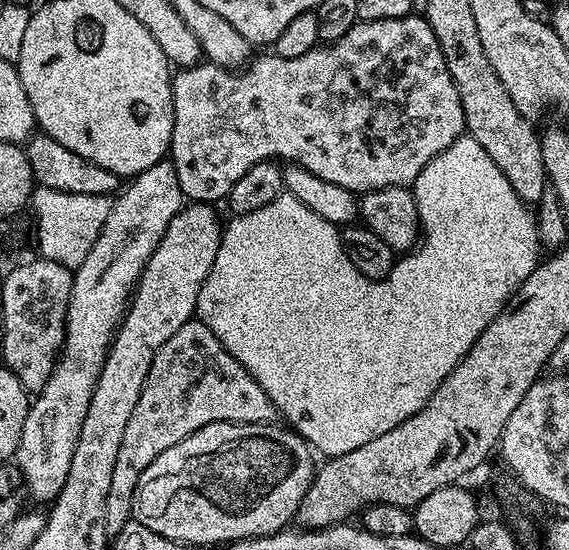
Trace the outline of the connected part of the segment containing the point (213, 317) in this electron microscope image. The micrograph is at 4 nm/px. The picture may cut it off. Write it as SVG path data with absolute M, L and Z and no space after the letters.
M470 135L457 138L448 149L441 151L441 155L437 155L437 159L430 161L425 167L425 171L421 171L421 175L417 175L413 192L415 202L417 203L417 211L419 212L419 224L425 236L410 253L400 256L398 260L396 260L394 269L392 269L389 276L385 279L374 281L365 275L361 275L361 271L357 271L357 267L353 267L349 255L343 250L343 238L340 230L323 219L321 215L314 214L309 207L299 202L294 195L284 191L279 194L277 199L273 199L273 203L265 203L265 207L260 207L258 211L249 211L248 213L240 213L232 216L230 218L232 221L229 223L226 222L223 230L223 242L219 244L219 250L217 251L217 259L213 259L213 267L209 271L209 275L201 287L201 295L197 299L198 320L203 321L205 327L209 327L209 331L213 331L213 335L217 335L217 339L227 349L227 353L233 355L233 359L237 359L237 363L241 363L241 367L245 367L245 371L249 371L249 375L253 375L253 379L257 379L257 383L263 388L265 395L269 395L269 399L275 404L276 414L278 414L280 418L284 417L284 419L288 421L284 422L286 422L288 426L293 427L294 432L298 433L299 436L311 446L312 450L319 452L320 449L323 455L327 457L345 455L345 451L353 451L357 447L361 447L361 443L369 443L369 439L377 439L377 435L385 435L385 431L393 431L393 427L397 427L402 421L409 419L417 411L421 411L421 407L425 407L425 403L431 398L433 391L437 391L437 387L441 387L443 380L457 367L459 360L471 350L473 343L477 343L481 331L485 331L485 327L489 327L489 323L493 323L495 316L507 306L507 302L511 300L511 296L519 290L521 283L525 283L525 279L529 279L529 275L535 270L536 265L538 265L541 260L539 228L535 225L534 212L516 195L513 191L513 187L509 183L509 179L505 179L505 175L497 167L497 163L493 163L493 159L489 159L489 155L485 155L485 147L481 147L481 143L477 143L477 139L473 139Z

